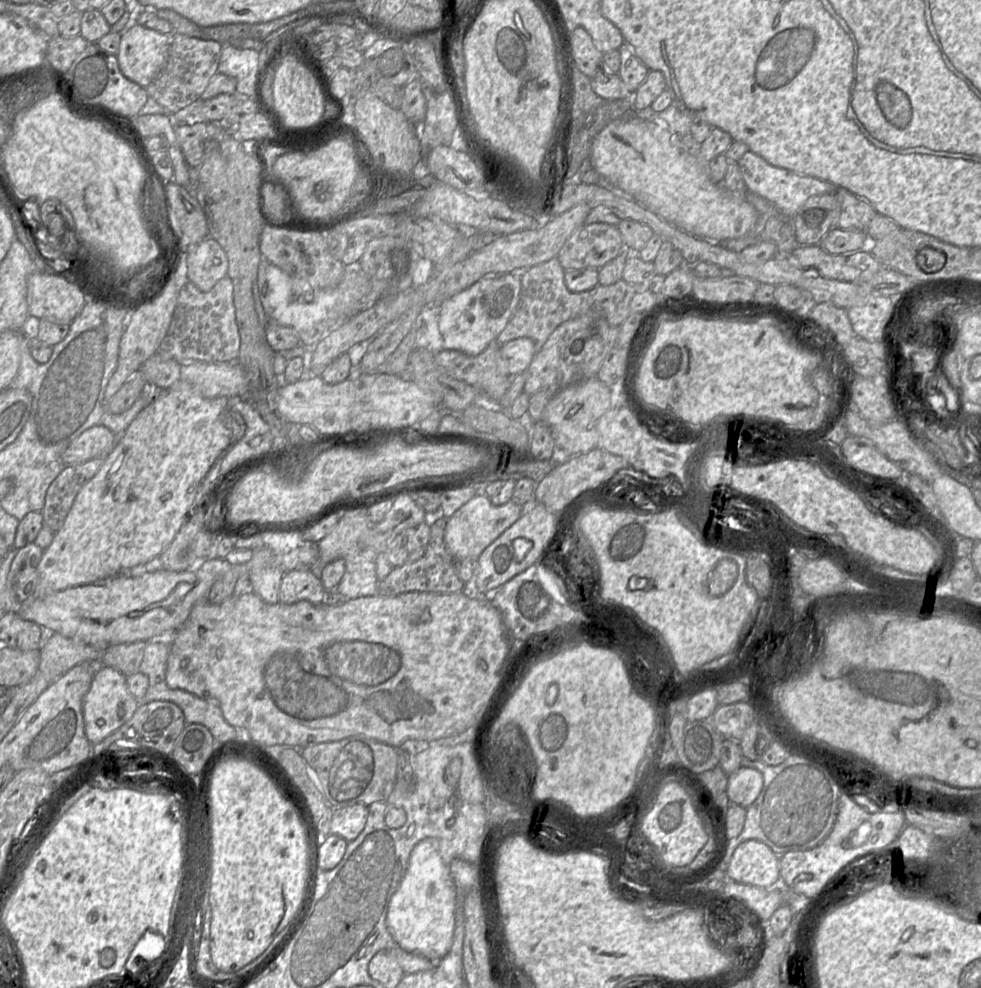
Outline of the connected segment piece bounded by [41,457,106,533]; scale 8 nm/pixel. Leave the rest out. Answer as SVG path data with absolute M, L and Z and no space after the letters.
M97 457L78 465L65 466L50 484L45 497L43 526L57 532L82 486L92 479L106 457Z

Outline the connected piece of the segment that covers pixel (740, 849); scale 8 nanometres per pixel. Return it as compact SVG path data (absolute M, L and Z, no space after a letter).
M746 840L735 849L727 873L737 883L758 887L781 885L779 857L757 840Z

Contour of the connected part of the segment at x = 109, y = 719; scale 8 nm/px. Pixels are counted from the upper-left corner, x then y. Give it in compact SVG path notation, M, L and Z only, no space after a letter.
M100 666L83 699L85 734L91 744L98 744L129 721L137 710L137 699L128 691L126 676L109 666Z

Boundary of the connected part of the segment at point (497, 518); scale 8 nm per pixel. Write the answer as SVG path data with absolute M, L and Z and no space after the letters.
M475 495L447 519L444 530L446 548L454 560L478 558L483 550L497 539L521 516L521 506L509 500L503 505L494 505L487 495Z

